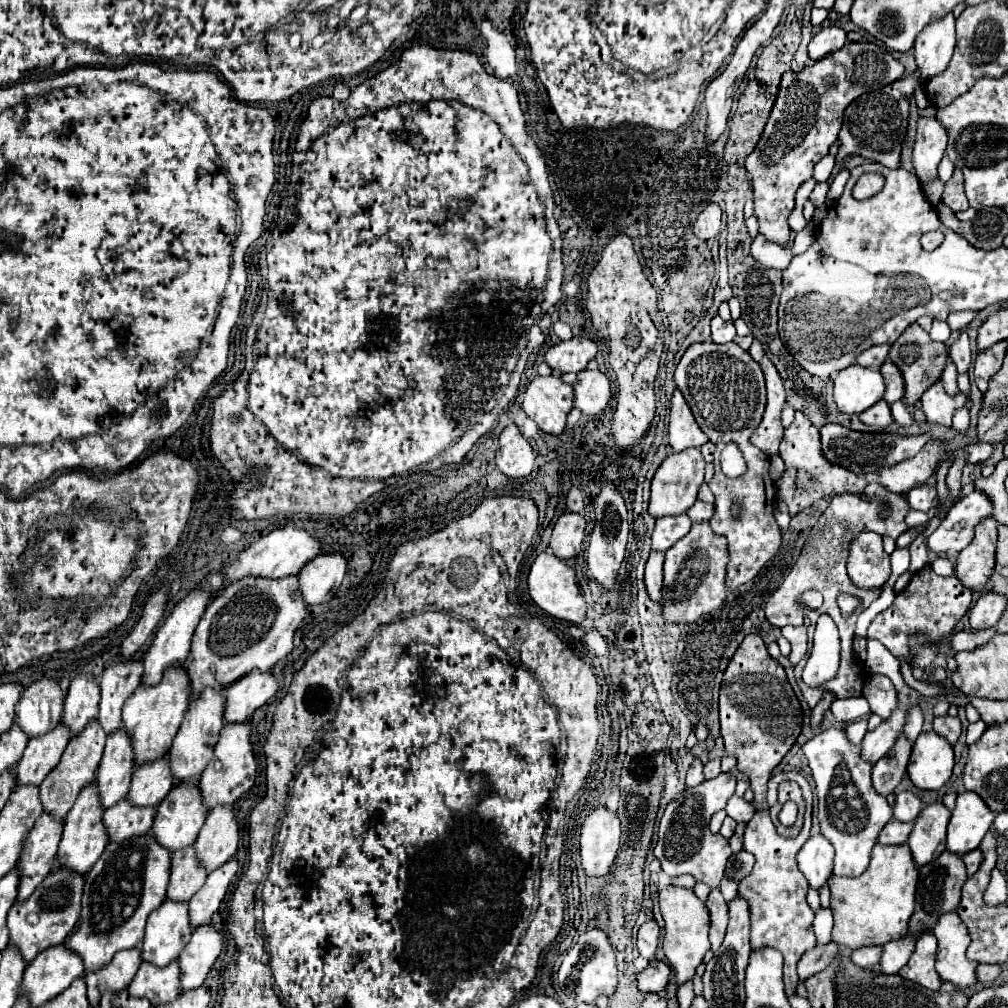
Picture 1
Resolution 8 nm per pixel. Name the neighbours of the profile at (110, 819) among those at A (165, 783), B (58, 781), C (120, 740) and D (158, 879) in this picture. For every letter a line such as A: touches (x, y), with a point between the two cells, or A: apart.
A: touches (139, 805)
B: apart
C: touches (115, 803)
D: touches (129, 838)

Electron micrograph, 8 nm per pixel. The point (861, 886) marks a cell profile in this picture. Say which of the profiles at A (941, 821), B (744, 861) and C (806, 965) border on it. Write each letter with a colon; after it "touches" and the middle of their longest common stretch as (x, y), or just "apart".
A: touches (911, 855)
B: apart
C: touches (837, 943)

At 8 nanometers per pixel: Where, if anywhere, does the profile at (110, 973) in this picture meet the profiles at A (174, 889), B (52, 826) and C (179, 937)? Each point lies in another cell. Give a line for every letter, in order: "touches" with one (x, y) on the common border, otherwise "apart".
A: apart
B: apart
C: touches (140, 953)

